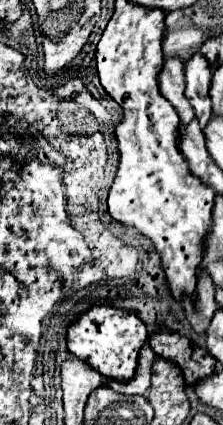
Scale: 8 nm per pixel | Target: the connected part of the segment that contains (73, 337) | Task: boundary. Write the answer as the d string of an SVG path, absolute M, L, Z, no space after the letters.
M98 305L82 313L80 319L68 327L66 339L68 351L72 355L76 355L82 361L88 361L94 369L98 369L102 375L110 379L128 381L134 377L140 349L148 341L148 329L134 311Z

